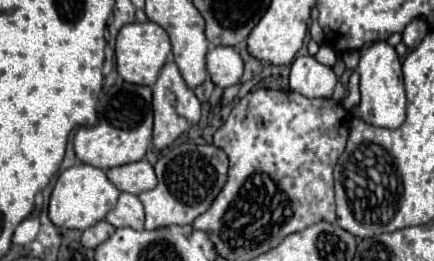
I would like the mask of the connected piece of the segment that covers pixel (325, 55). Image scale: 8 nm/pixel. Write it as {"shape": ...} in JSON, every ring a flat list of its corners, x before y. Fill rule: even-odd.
{"shape":[[321,44,321,48,319,48,319,52,317,52,317,56,315,56,321,64,325,64,325,66,335,66,335,62,337,62,337,52,331,48,331,46,327,46,327,44]]}

